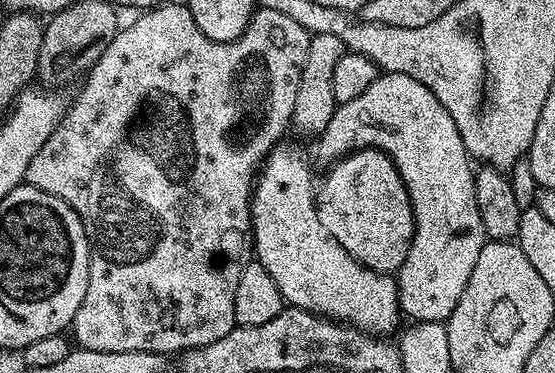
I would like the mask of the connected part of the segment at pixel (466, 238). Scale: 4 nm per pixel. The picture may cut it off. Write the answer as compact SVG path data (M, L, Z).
M381 73L365 92L355 97L355 101L338 105L331 121L327 121L327 129L316 136L315 143L317 159L325 165L332 165L353 151L366 147L373 147L393 159L410 195L414 213L414 237L406 260L395 275L401 310L410 320L419 323L444 323L451 317L455 305L459 305L459 297L463 297L463 289L467 289L467 281L471 281L471 269L475 269L479 249L483 249L487 241L475 201L475 167L463 145L463 137L459 137L459 129L455 129L455 121L451 121L451 113L447 113L447 109L439 105L439 97L435 97L427 85L415 81L415 77L403 73Z

